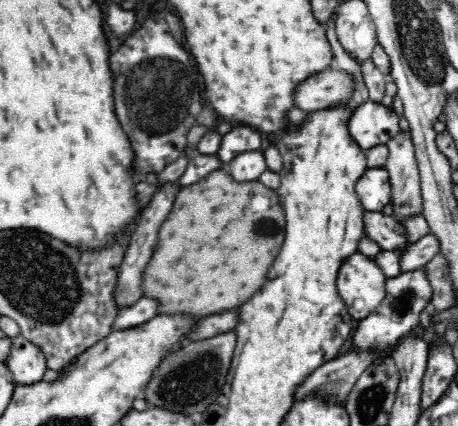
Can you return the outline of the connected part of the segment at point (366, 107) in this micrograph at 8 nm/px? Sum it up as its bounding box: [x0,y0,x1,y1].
[348,101,400,151]

